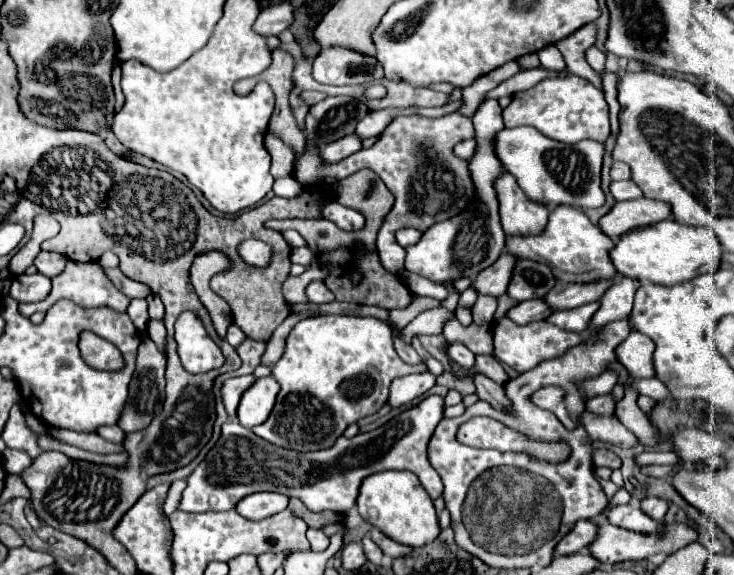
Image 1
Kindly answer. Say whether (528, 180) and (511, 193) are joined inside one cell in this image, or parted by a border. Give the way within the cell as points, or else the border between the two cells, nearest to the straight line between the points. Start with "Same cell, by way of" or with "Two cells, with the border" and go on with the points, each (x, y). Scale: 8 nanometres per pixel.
Two cells, with the border (504, 171), (510, 172), (517, 179), (517, 184), (519, 184), (521, 190), (531, 200), (541, 202), (541, 204), (545, 204), (550, 209)

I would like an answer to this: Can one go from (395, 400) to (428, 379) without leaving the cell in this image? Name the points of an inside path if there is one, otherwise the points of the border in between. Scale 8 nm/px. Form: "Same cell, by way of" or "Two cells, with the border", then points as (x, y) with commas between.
Same cell, by way of (416, 381)

